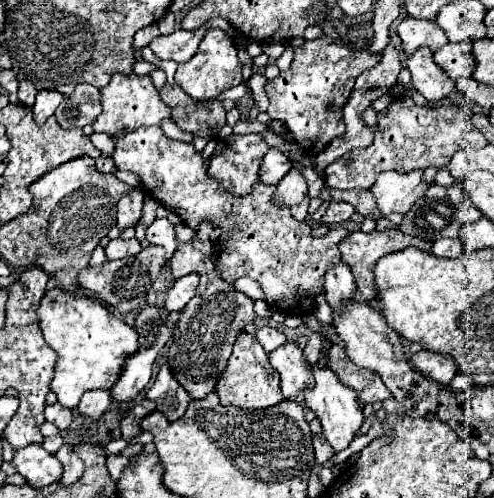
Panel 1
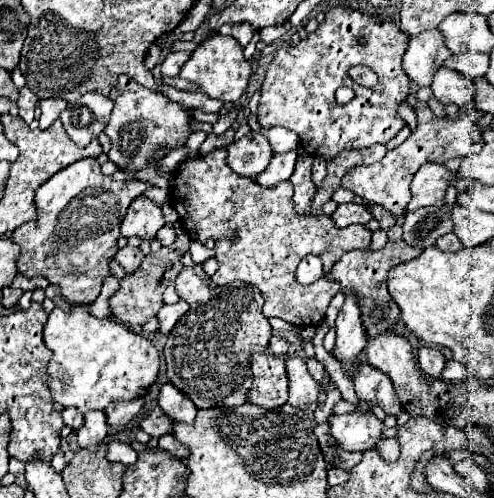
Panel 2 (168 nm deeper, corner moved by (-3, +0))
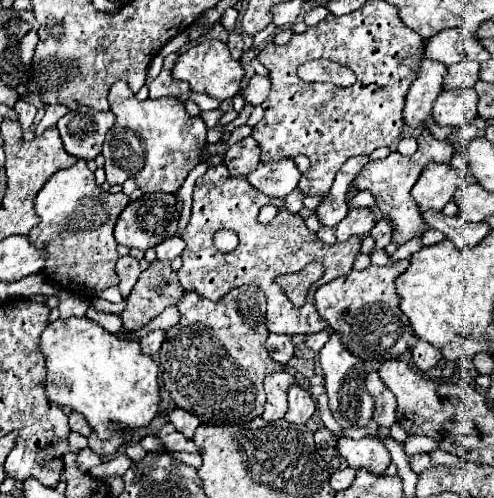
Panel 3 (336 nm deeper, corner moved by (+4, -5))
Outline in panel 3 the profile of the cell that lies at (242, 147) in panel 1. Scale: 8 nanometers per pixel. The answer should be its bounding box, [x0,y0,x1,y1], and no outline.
[224,136,260,176]

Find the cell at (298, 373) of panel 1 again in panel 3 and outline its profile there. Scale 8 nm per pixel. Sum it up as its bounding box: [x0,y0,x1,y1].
[286,384,316,424]

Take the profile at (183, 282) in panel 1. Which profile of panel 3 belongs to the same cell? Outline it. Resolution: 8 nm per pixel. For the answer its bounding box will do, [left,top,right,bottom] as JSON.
[140,330,166,356]

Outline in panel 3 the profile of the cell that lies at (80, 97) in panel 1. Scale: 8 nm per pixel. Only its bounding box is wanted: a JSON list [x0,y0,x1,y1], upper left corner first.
[58,106,114,162]

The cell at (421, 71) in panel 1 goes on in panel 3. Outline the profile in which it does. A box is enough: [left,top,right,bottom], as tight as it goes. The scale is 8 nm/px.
[434,88,478,126]

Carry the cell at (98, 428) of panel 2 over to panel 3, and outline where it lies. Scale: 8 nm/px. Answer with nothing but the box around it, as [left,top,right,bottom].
[76,448,102,472]

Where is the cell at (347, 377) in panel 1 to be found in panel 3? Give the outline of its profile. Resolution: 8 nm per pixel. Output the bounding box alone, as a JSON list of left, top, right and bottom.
[366,372,396,426]

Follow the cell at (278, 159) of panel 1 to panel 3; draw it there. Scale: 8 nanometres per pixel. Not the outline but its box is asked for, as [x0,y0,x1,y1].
[248,160,300,198]

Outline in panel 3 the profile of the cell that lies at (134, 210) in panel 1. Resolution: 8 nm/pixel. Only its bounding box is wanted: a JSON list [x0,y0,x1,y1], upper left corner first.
[114,192,180,250]

